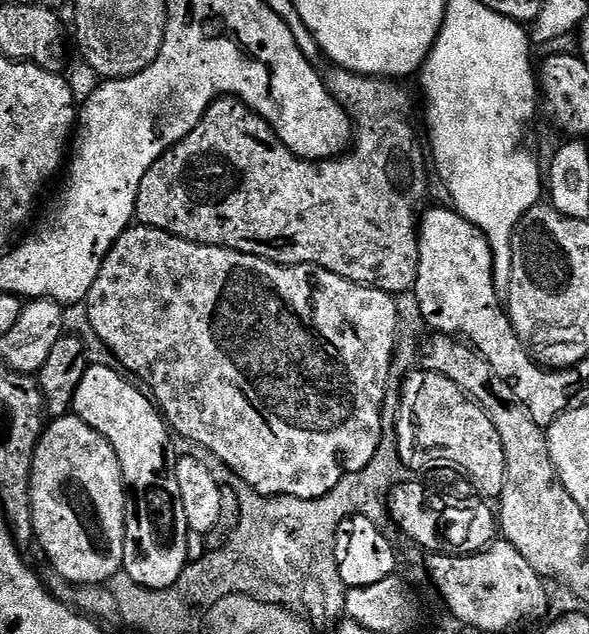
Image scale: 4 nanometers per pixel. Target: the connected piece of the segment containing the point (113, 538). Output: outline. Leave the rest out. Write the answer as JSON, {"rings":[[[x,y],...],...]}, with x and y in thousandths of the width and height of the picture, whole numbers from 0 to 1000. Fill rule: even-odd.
{"rings":[[[98,656],[76,674],[71,689],[59,708],[59,719],[53,735],[53,820],[58,828],[58,849],[71,860],[75,872],[85,879],[90,904],[100,905],[121,920],[163,923],[185,920],[195,904],[207,899],[211,883],[211,852],[214,850],[214,767],[207,760],[207,733],[190,707],[190,700],[163,675],[143,669],[129,656]]]}

